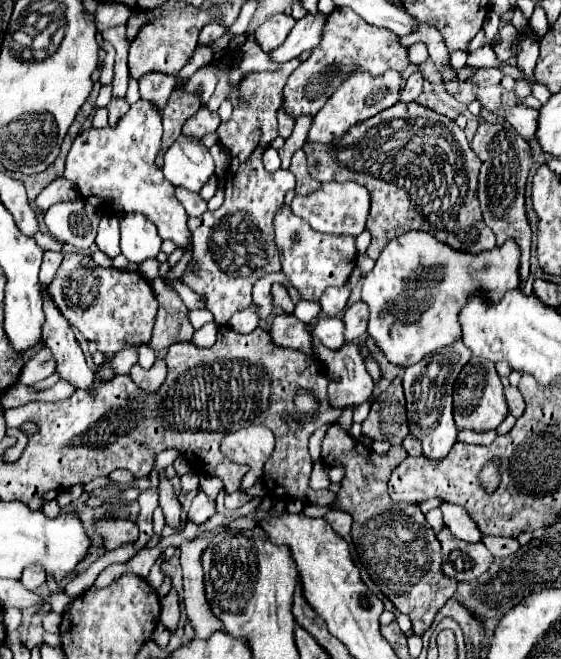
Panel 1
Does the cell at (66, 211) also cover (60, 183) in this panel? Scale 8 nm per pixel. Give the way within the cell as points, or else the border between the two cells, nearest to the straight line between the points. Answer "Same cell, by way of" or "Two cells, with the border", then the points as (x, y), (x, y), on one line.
Two cells, with the border (45, 211), (51, 208), (53, 204), (58, 204), (61, 202), (74, 202), (75, 200), (81, 198)

